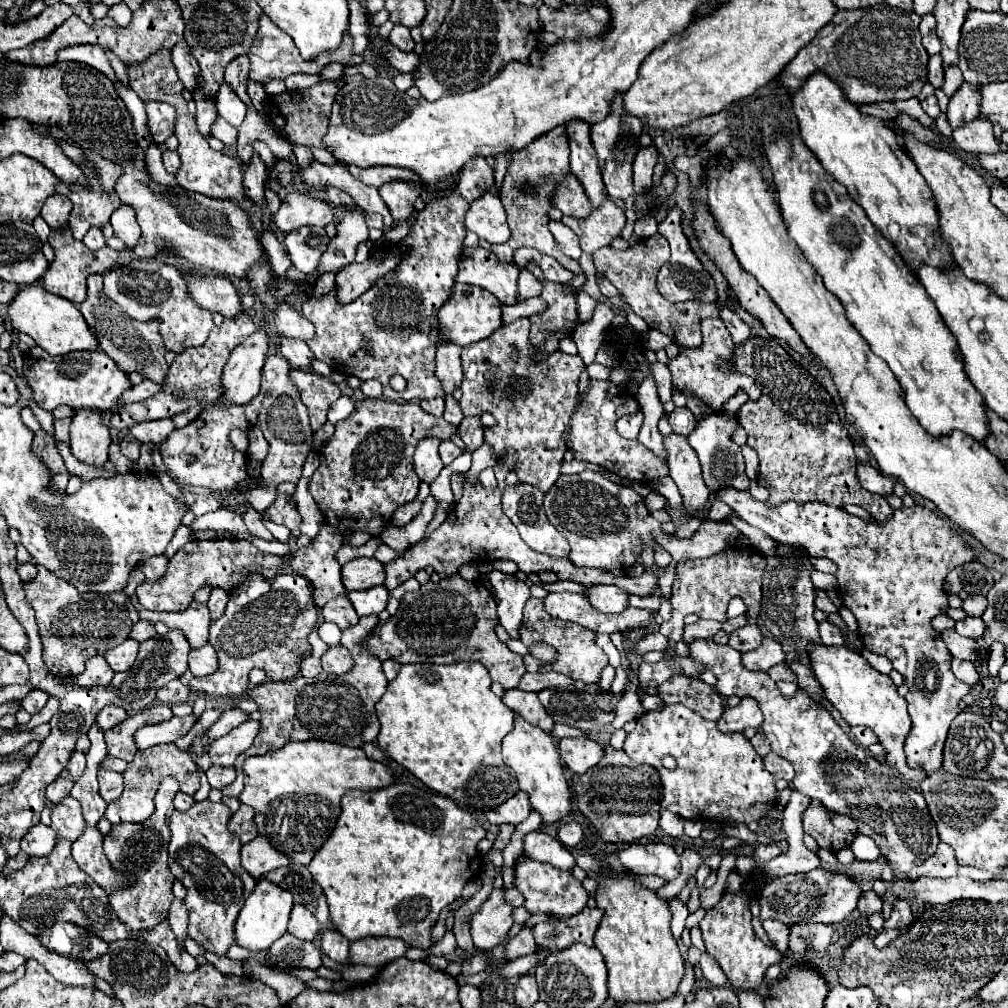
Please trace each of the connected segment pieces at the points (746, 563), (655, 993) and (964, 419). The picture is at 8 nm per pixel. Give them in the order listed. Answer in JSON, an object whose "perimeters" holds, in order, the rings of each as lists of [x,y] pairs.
{"perimeters":[[[[731,546],[715,556],[703,558],[703,560],[683,560],[677,564],[677,574],[673,582],[673,594],[671,594],[671,604],[673,604],[673,618],[663,622],[659,632],[667,636],[671,646],[663,650],[663,658],[675,658],[675,644],[683,640],[683,618],[687,614],[699,614],[701,618],[707,620],[717,620],[725,622],[725,610],[731,598],[739,596],[751,618],[757,618],[759,608],[761,608],[761,576],[765,570],[765,556],[753,548],[753,546]]],[[[601,854],[599,856],[601,864],[607,866],[607,870],[597,872],[597,890],[595,890],[595,900],[597,908],[603,910],[601,924],[595,934],[595,946],[605,958],[607,970],[609,970],[609,996],[619,1002],[657,1002],[671,998],[677,992],[677,986],[683,978],[683,958],[677,948],[677,940],[671,934],[671,912],[667,900],[659,898],[655,890],[649,890],[643,886],[637,878],[633,878],[633,872],[627,870],[619,858],[613,854]]],[[[777,138],[775,142],[765,144],[765,152],[773,168],[779,208],[789,236],[797,242],[807,262],[821,276],[825,288],[839,298],[855,330],[869,342],[871,350],[889,364],[891,372],[903,388],[905,402],[911,414],[933,436],[947,436],[953,430],[961,430],[983,442],[989,434],[983,396],[979,394],[979,390],[975,390],[975,386],[971,386],[971,380],[963,370],[963,358],[959,358],[959,346],[955,346],[955,336],[947,330],[939,310],[925,292],[923,284],[907,272],[909,268],[905,266],[895,246],[885,240],[879,230],[875,230],[871,220],[867,220],[863,208],[859,208],[857,202],[851,200],[847,190],[823,170],[815,154],[799,138]]]]}

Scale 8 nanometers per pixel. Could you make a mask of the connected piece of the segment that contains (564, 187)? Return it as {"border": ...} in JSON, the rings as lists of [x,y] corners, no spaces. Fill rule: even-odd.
{"border":[[[567,174],[567,178],[563,178],[559,186],[555,186],[555,190],[551,192],[551,204],[563,214],[575,218],[587,218],[593,212],[591,200],[587,200],[583,184],[573,174]]]}

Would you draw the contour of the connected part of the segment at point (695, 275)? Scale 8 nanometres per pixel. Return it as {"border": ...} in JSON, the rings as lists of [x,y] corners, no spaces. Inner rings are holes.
{"border":[[[673,206],[663,222],[659,222],[659,234],[667,238],[671,246],[671,258],[663,264],[657,276],[657,288],[669,302],[685,302],[685,300],[701,300],[701,302],[715,302],[717,300],[717,288],[709,272],[701,266],[693,250],[689,248],[689,242],[681,230],[681,210]]]}

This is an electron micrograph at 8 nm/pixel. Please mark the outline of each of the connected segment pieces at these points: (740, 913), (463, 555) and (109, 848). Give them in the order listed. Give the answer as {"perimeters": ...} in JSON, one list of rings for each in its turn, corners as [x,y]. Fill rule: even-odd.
{"perimeters":[[[[741,890],[737,894],[723,894],[721,902],[705,912],[705,918],[699,924],[705,940],[705,950],[719,962],[725,972],[729,986],[735,990],[759,990],[763,984],[763,976],[771,964],[781,962],[779,950],[763,944],[751,926],[749,912],[749,896]]],[[[465,474],[463,476],[463,494],[457,500],[457,504],[453,506],[453,510],[449,510],[447,520],[431,534],[427,534],[421,542],[417,542],[415,546],[411,546],[407,552],[403,552],[399,558],[383,564],[387,580],[385,586],[387,590],[397,588],[399,584],[403,584],[407,578],[415,576],[417,570],[425,570],[425,568],[433,568],[441,578],[453,576],[457,574],[461,564],[467,562],[489,562],[489,560],[513,560],[521,572],[529,574],[529,572],[541,572],[541,570],[553,570],[561,580],[575,580],[583,586],[593,586],[593,584],[615,584],[619,588],[623,588],[629,594],[637,594],[637,596],[651,596],[651,592],[657,588],[657,578],[653,576],[651,570],[647,570],[645,574],[637,576],[637,578],[625,578],[625,576],[615,576],[609,572],[601,572],[595,568],[579,568],[575,564],[571,564],[567,558],[549,558],[547,554],[539,554],[535,550],[531,550],[521,538],[519,532],[515,530],[513,522],[509,522],[509,518],[503,514],[501,510],[501,490],[487,490],[483,484],[475,482],[467,482]]],[[[171,776],[163,778],[159,784],[159,790],[155,794],[155,812],[151,814],[149,820],[145,820],[139,826],[131,824],[119,824],[113,826],[111,834],[105,836],[103,850],[111,866],[121,872],[123,876],[133,876],[135,884],[131,884],[127,890],[119,890],[117,894],[113,892],[109,896],[109,904],[117,918],[133,932],[141,930],[151,930],[159,922],[167,918],[169,906],[173,902],[173,892],[171,886],[175,882],[169,864],[167,864],[167,844],[169,844],[169,816],[175,810],[173,798],[179,792],[179,782]]]]}

